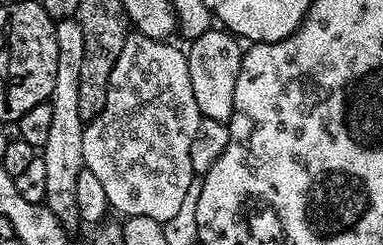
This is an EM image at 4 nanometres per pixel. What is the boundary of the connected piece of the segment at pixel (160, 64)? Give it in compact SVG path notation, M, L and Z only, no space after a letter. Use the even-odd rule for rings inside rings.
M132 32L127 38L125 47L121 47L121 55L113 67L114 82L118 82L122 86L131 86L133 91L129 94L138 98L138 106L128 110L127 114L129 117L133 117L135 113L141 115L141 113L149 111L153 117L155 133L167 145L167 147L161 145L161 149L167 149L167 155L169 155L167 161L138 161L136 165L122 166L120 173L123 174L119 177L119 209L127 217L145 215L149 219L157 219L161 222L173 219L173 215L177 215L177 211L181 211L181 203L185 203L185 199L193 191L191 180L196 180L197 177L193 171L193 163L189 163L189 147L193 147L193 139L197 135L197 127L201 118L197 99L193 99L193 87L189 83L187 54L182 48L179 50L177 46L171 44L175 43L154 41L145 35Z

